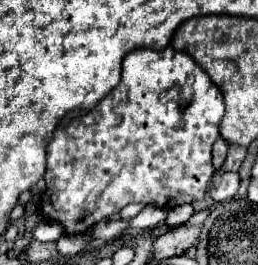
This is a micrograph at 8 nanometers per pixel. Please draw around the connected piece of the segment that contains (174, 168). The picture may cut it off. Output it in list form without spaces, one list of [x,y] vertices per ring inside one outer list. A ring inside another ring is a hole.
[[[166,47],[162,51],[154,51],[154,49],[134,49],[134,51],[130,51],[124,57],[124,63],[122,63],[122,81],[84,115],[86,121],[80,121],[78,111],[72,111],[72,115],[64,117],[62,123],[58,125],[58,131],[54,133],[52,141],[48,143],[48,169],[46,169],[46,175],[44,175],[44,181],[46,181],[48,189],[42,195],[42,213],[48,219],[60,223],[64,227],[66,235],[78,235],[78,233],[90,231],[96,223],[100,223],[100,221],[108,219],[110,215],[118,213],[128,203],[144,203],[144,205],[156,205],[156,207],[162,207],[162,209],[172,209],[174,205],[194,203],[196,199],[202,199],[204,193],[208,191],[210,179],[214,175],[212,145],[214,145],[216,137],[220,135],[218,133],[218,123],[220,123],[222,115],[224,115],[224,101],[222,101],[220,89],[210,81],[206,71],[200,69],[200,65],[188,53],[174,51],[174,47]]]

